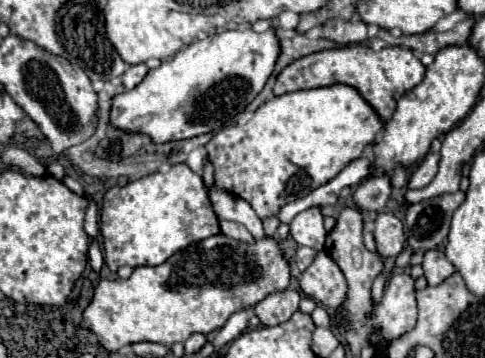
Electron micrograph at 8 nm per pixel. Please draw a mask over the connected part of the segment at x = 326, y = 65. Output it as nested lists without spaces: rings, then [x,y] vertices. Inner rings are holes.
[[[354,44],[354,46],[322,50],[322,52],[316,52],[316,54],[310,54],[306,58],[292,62],[278,74],[276,84],[274,84],[274,94],[280,96],[286,92],[304,90],[304,88],[346,84],[360,92],[360,96],[376,110],[382,122],[388,122],[396,110],[396,96],[402,96],[408,90],[412,90],[416,84],[420,84],[424,78],[424,72],[426,68],[408,48],[386,46],[380,52],[374,52],[368,46]]]

